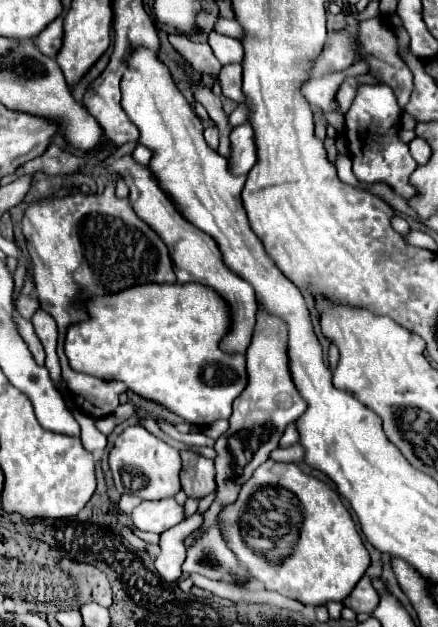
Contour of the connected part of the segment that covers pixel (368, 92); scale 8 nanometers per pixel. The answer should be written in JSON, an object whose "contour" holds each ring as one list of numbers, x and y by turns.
{"contour":[[362,84,356,90,356,98,352,108,346,114,346,140,350,146,350,158,354,164,354,176,360,182,386,182,390,184,400,196,414,196,414,188,410,186,408,178,418,168,416,160,410,156,408,146,400,142,398,128,400,128,400,114,402,108,396,102,394,92,386,84]]}

